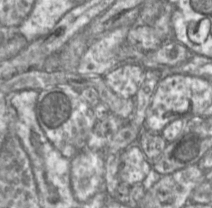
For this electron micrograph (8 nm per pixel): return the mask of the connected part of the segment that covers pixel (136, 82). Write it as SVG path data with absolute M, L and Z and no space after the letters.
M139 63L120 64L103 77L107 86L123 98L134 98L145 75L146 69Z

